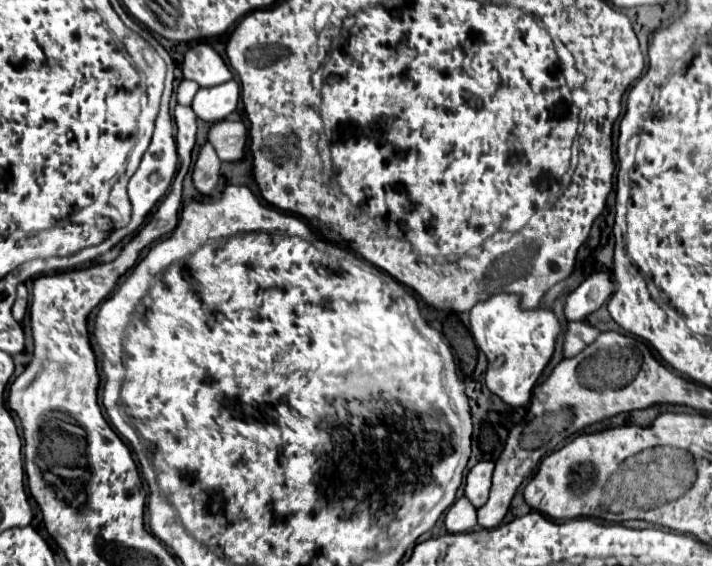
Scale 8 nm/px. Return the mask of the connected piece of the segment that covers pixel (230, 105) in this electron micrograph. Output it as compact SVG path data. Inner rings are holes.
M227 81L217 87L199 89L193 99L193 111L199 119L207 123L217 123L237 109L237 101L239 85L235 81Z

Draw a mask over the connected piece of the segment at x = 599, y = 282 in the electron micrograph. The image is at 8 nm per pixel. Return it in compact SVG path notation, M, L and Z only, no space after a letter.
M597 271L589 275L565 303L567 321L583 321L589 313L597 311L615 291L615 283L609 273Z

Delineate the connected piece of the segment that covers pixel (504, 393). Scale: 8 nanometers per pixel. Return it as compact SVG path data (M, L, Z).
M497 293L487 301L479 301L471 309L469 316L475 345L487 357L487 389L511 407L525 405L551 359L555 339L561 333L561 325L553 309L537 307L527 311L521 307L521 297L517 297L515 293Z

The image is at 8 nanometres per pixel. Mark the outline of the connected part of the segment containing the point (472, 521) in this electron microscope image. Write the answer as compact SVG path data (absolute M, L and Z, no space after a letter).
M461 497L451 505L445 517L445 527L449 533L465 533L477 527L477 509L469 503L467 497Z

